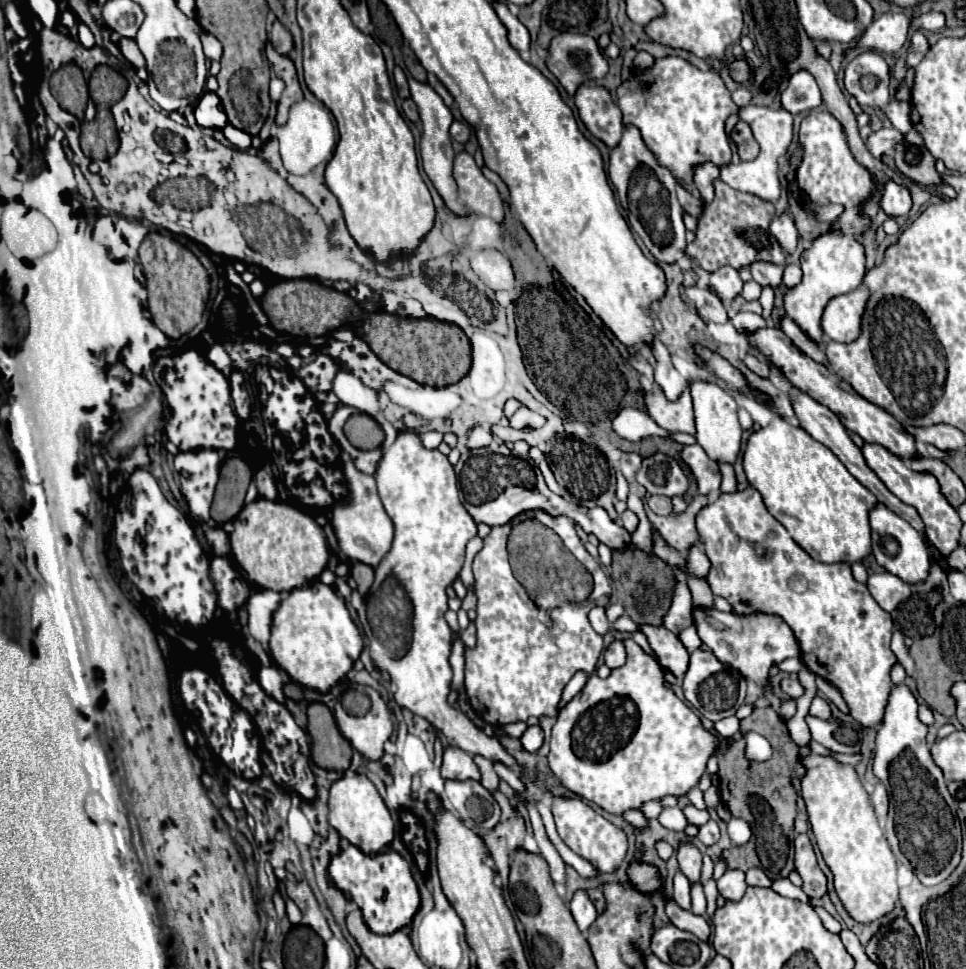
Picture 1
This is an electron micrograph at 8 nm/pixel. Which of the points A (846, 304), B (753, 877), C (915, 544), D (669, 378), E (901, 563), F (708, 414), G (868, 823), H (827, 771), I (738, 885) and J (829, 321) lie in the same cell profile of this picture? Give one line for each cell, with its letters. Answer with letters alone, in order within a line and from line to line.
A J
B
C E
D
F
G H
I

